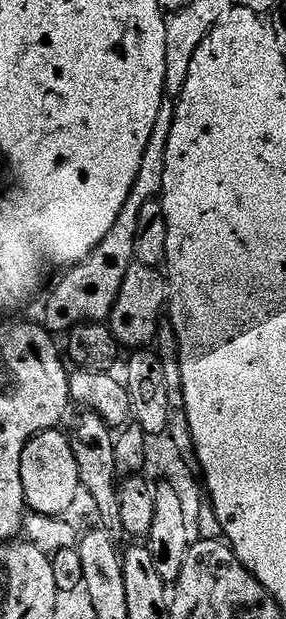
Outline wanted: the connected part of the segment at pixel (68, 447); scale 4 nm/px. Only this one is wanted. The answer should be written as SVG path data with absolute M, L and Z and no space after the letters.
M59 428L38 432L21 454L21 486L25 490L27 507L37 516L64 517L80 485L77 458L72 437Z

